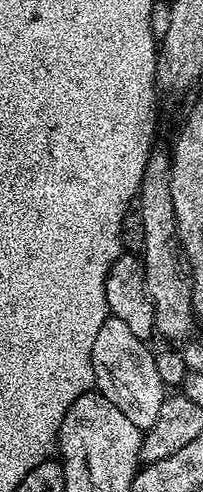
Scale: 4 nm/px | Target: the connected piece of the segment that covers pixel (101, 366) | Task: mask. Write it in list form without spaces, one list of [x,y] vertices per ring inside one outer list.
[[[109,316],[97,331],[91,349],[94,389],[103,394],[109,404],[114,404],[130,422],[137,424],[137,428],[144,432],[153,428],[153,420],[157,420],[165,397],[159,366],[147,345],[144,339],[133,336],[133,332],[125,328],[123,321]]]

